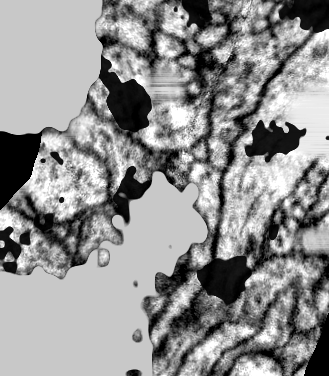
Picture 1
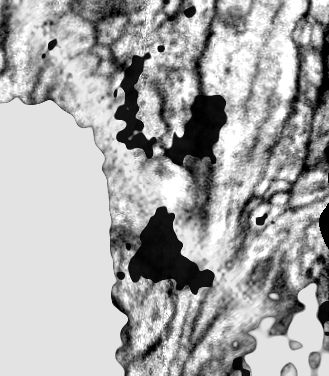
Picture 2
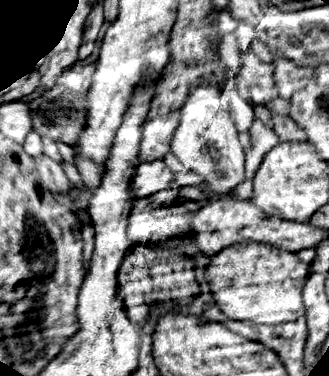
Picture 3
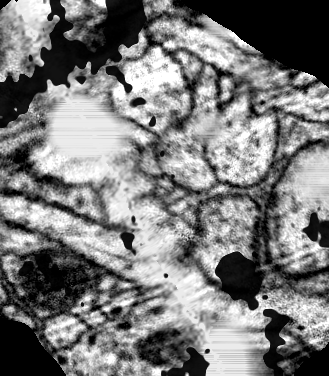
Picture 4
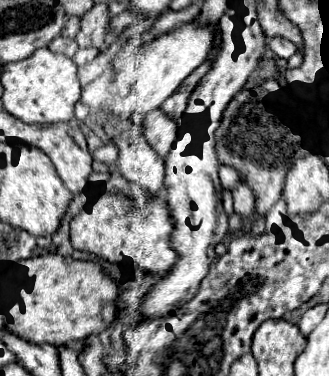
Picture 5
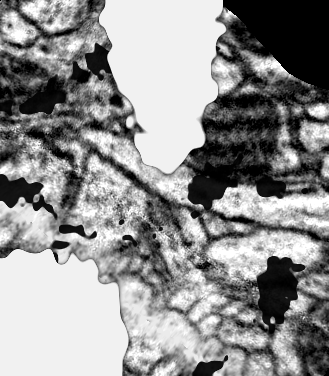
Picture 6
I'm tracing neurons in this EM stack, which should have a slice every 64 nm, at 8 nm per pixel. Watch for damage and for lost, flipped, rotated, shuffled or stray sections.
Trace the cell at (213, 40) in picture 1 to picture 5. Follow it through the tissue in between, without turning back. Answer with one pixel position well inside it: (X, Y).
(76, 1)

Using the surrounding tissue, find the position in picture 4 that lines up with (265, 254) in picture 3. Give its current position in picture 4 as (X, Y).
(220, 142)

